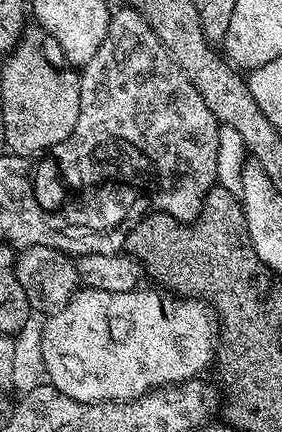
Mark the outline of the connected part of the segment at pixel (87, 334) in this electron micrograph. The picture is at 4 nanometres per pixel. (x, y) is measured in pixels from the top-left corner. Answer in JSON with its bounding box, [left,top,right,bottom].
[39,287,217,401]

